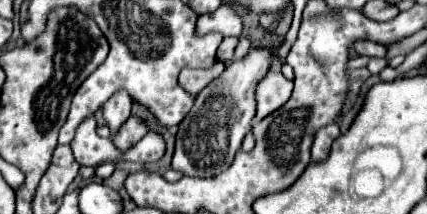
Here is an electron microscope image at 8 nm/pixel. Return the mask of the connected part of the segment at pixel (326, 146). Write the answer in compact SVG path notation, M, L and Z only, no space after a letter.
M331 124L331 126L321 128L321 130L315 134L315 140L313 140L311 160L313 160L313 162L323 162L323 160L329 156L329 150L331 150L333 140L335 140L339 134L341 134L341 132L339 132L339 126L337 126L337 124Z

